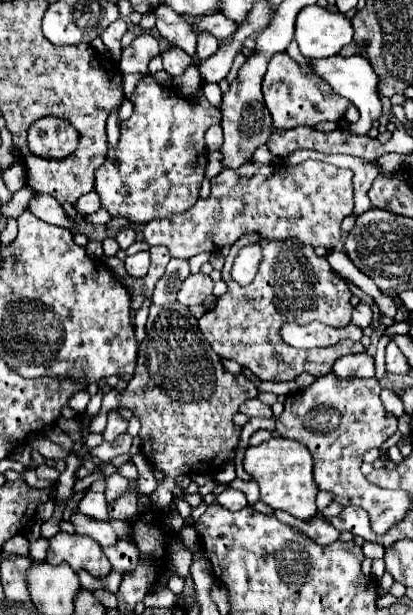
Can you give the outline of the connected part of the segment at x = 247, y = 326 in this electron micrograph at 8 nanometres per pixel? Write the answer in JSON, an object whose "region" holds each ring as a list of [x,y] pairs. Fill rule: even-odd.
{"region":[[[242,236],[226,256],[226,264],[222,268],[222,278],[228,282],[228,292],[218,298],[216,306],[208,310],[198,326],[204,338],[210,342],[214,352],[222,358],[236,360],[240,366],[252,370],[260,380],[270,382],[286,382],[294,380],[302,372],[312,376],[324,376],[332,372],[332,364],[350,352],[364,352],[364,346],[342,340],[328,348],[314,350],[298,350],[288,346],[278,330],[286,320],[318,320],[332,328],[344,328],[350,324],[350,316],[354,306],[350,304],[350,290],[346,282],[330,268],[326,258],[314,254],[314,248],[306,244],[296,244],[296,240],[260,240],[262,260],[258,266],[256,278],[242,286],[232,280],[230,270],[238,252],[254,244],[256,236]]]}

